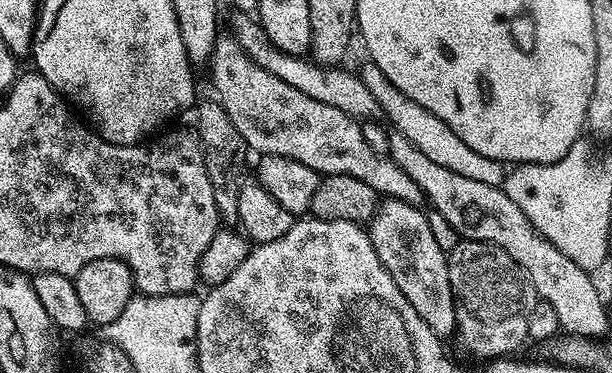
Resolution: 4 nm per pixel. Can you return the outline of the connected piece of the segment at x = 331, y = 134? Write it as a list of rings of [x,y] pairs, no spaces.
[[[232,35],[218,36],[213,55],[207,62],[208,69],[213,76],[216,100],[221,102],[223,111],[227,111],[250,150],[258,149],[256,152],[261,155],[283,155],[307,163],[307,167],[319,175],[351,175],[363,179],[367,187],[385,199],[406,201],[418,207],[426,204],[424,194],[400,164],[380,157],[380,152],[372,153],[361,134],[362,126],[356,120],[301,94],[257,66]]]

